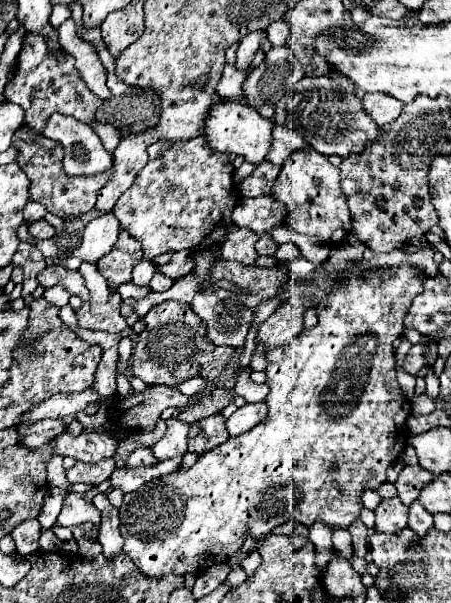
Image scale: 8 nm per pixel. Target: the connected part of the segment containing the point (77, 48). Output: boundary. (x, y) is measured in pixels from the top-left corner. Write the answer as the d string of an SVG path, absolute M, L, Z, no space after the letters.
M71 18L59 26L59 40L61 40L63 48L75 58L75 66L77 66L81 78L85 80L85 84L89 86L89 90L93 90L95 96L99 96L101 100L109 98L111 90L105 86L107 72L105 72L95 48L91 48L89 42L83 42L77 36L77 26Z

